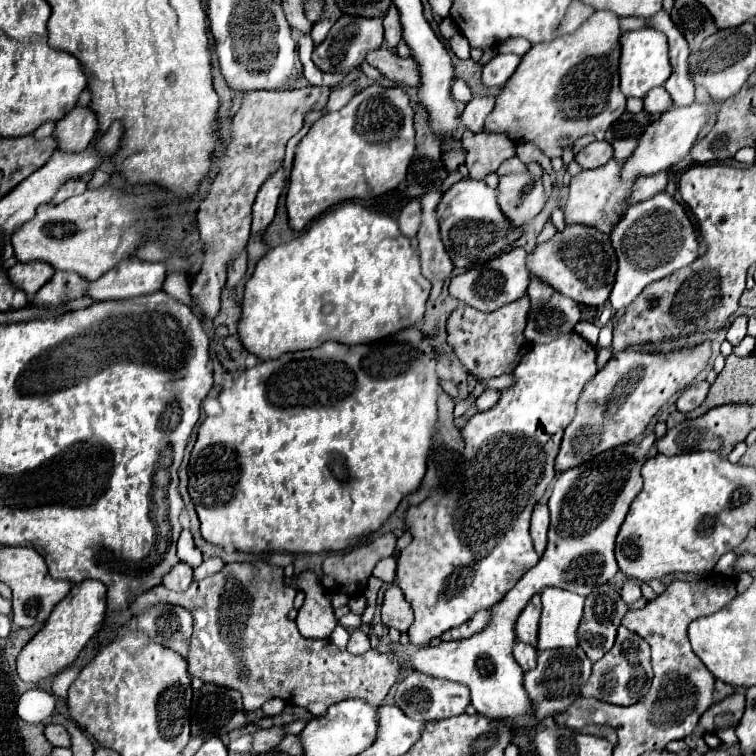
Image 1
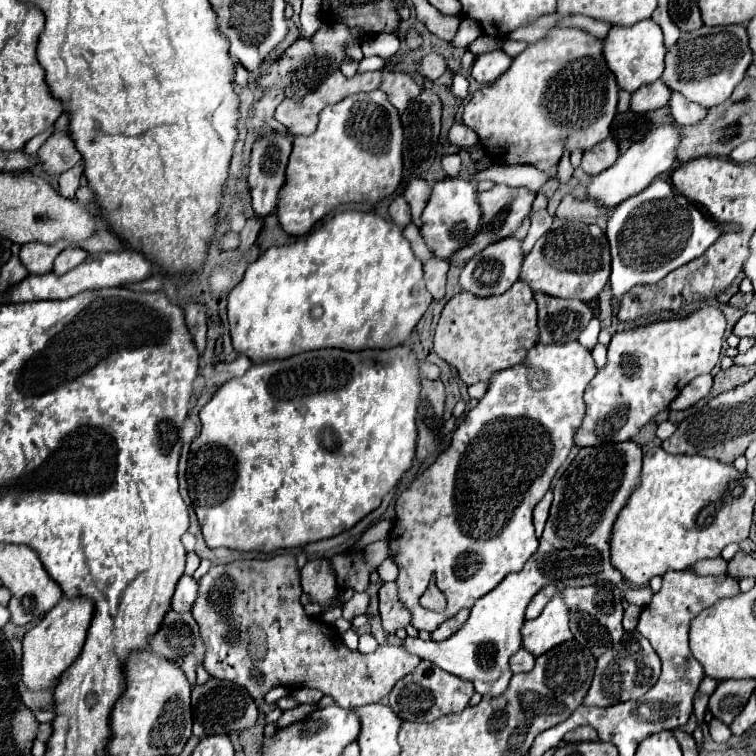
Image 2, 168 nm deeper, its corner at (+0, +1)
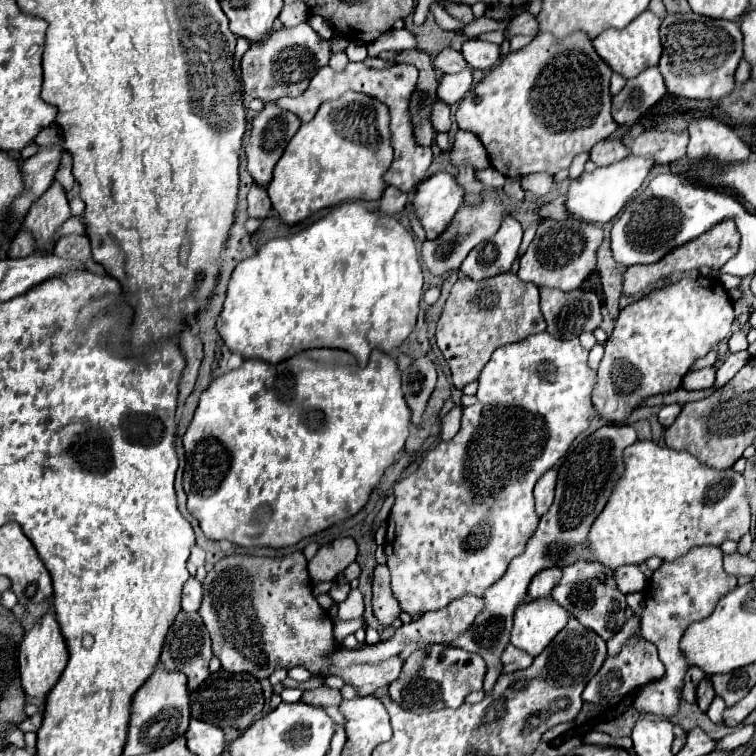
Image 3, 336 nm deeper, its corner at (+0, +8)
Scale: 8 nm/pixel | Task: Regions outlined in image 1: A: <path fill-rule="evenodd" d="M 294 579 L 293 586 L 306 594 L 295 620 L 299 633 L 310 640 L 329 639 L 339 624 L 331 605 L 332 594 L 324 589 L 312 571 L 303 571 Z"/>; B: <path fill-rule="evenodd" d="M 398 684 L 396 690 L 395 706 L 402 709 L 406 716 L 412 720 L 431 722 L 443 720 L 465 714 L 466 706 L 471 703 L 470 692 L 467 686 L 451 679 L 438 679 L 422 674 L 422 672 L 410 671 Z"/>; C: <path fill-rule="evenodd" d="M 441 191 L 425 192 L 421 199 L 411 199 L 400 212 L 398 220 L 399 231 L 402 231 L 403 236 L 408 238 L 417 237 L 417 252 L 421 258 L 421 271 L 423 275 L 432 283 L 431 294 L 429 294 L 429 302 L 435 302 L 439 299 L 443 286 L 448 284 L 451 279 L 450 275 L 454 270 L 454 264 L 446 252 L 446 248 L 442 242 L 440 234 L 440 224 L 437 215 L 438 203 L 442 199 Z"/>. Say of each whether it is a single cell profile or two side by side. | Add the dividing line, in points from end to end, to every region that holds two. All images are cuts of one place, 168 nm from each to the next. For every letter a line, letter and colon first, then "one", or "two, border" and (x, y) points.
A: one
B: one
C: two, border (421, 199), (421, 221), (417, 229), (417, 236)

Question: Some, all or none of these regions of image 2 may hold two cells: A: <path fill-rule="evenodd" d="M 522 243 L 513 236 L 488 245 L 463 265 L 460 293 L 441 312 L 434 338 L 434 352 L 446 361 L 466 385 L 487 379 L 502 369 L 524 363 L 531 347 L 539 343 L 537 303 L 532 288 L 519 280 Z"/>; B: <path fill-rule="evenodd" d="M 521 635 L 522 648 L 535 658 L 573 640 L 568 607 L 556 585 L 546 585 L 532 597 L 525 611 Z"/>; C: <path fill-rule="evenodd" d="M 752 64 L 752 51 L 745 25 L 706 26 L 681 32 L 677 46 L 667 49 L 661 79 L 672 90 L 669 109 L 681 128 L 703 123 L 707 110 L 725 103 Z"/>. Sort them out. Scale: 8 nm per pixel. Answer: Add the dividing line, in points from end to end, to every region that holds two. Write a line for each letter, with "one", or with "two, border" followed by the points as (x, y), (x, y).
A: two, border (519, 280), (516, 280), (504, 292), (490, 296), (478, 296), (467, 290), (462, 290)
B: two, border (559, 591), (547, 601), (534, 618), (525, 620)
C: two, border (672, 92), (676, 91), (707, 109)

